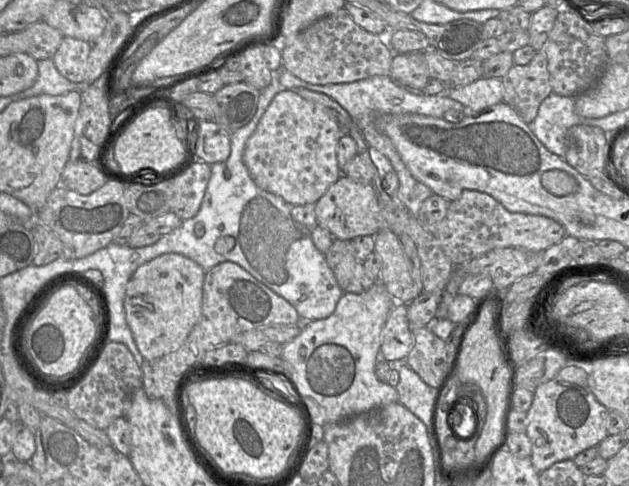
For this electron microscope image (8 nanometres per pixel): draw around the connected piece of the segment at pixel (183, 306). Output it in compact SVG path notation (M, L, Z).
M176 253L157 256L134 271L126 286L124 312L144 360L158 360L186 340L201 316L204 276L198 263Z

